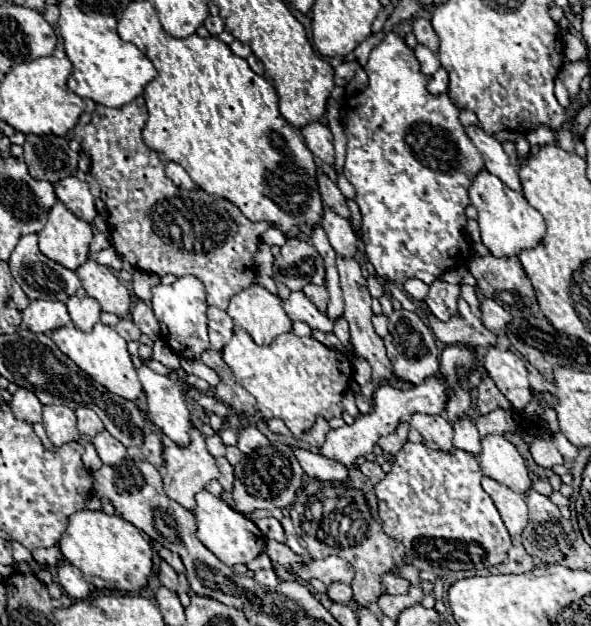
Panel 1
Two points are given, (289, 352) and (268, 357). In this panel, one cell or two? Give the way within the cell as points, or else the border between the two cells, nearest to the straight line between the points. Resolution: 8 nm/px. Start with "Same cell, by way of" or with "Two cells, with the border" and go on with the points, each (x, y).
Same cell, by way of (283, 358)

